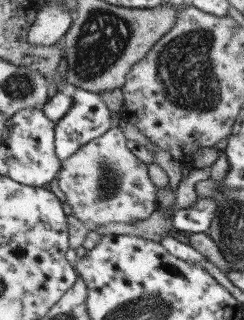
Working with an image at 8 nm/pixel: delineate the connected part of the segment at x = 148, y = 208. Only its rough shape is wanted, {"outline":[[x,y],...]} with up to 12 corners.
{"outline":[[119,126],[66,158],[57,184],[95,231],[157,210]]}

